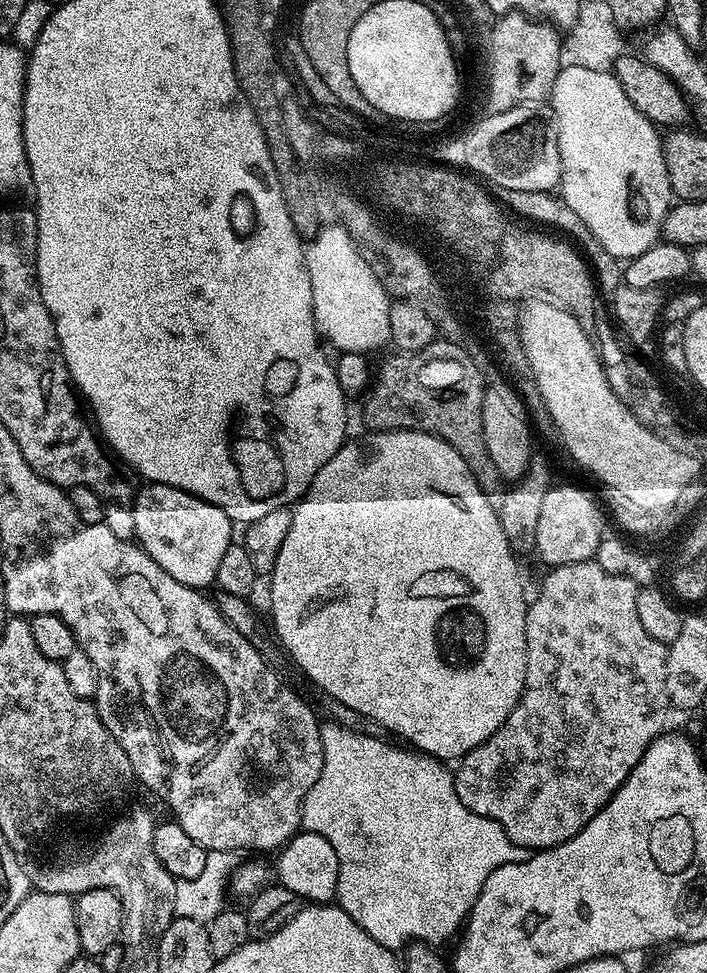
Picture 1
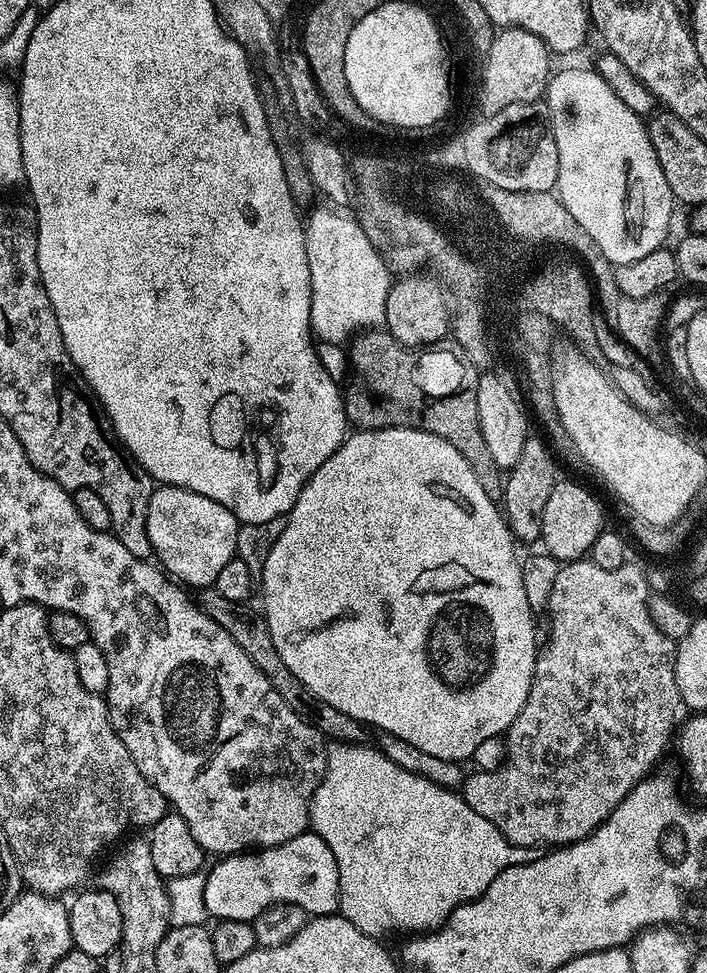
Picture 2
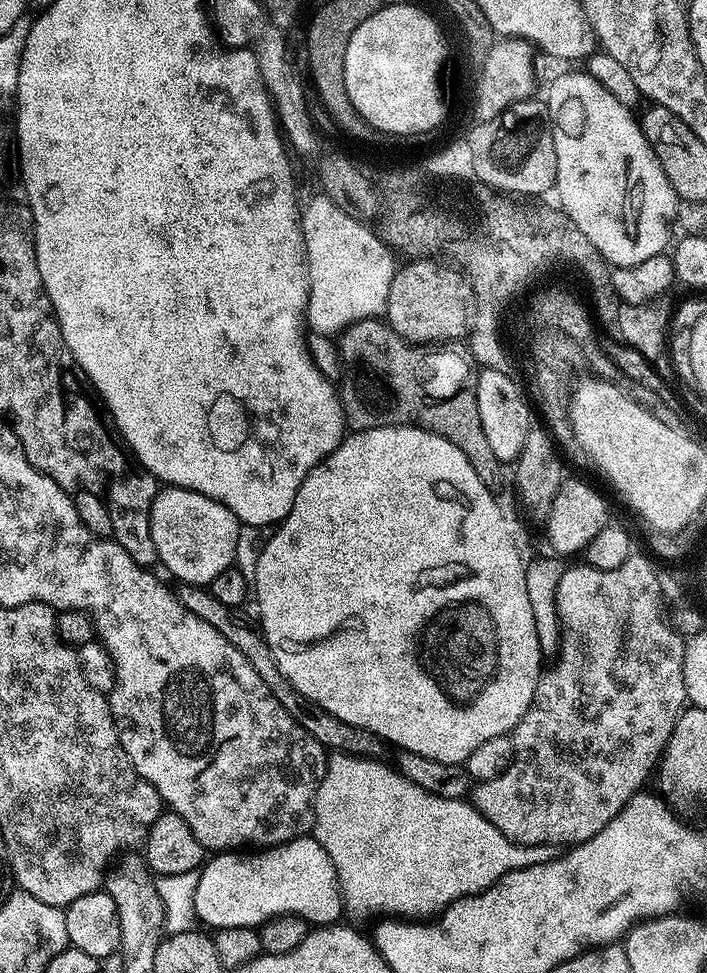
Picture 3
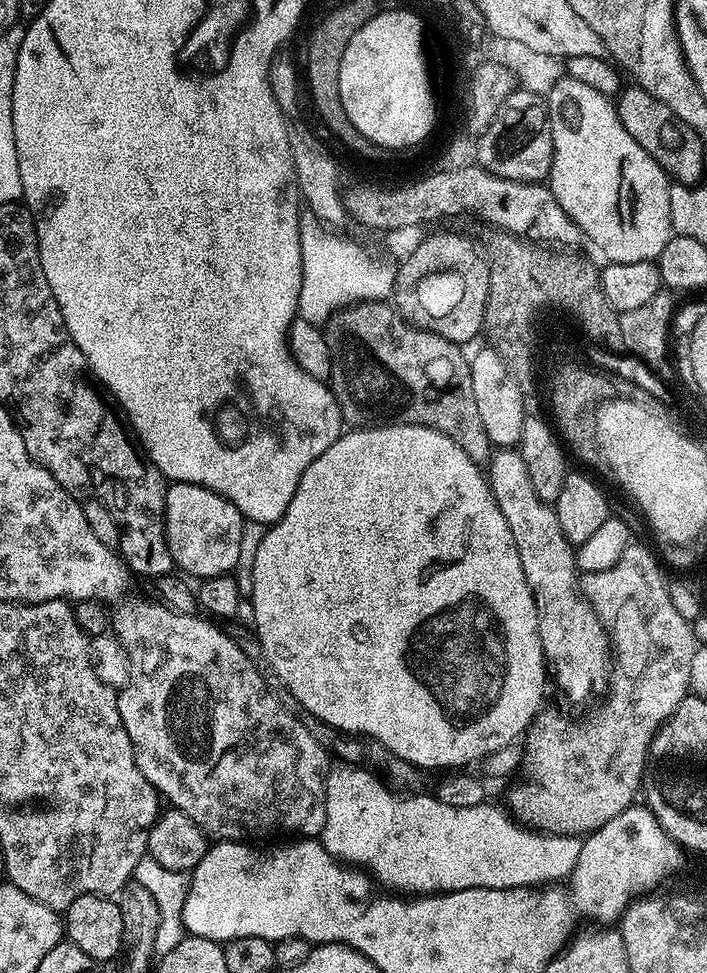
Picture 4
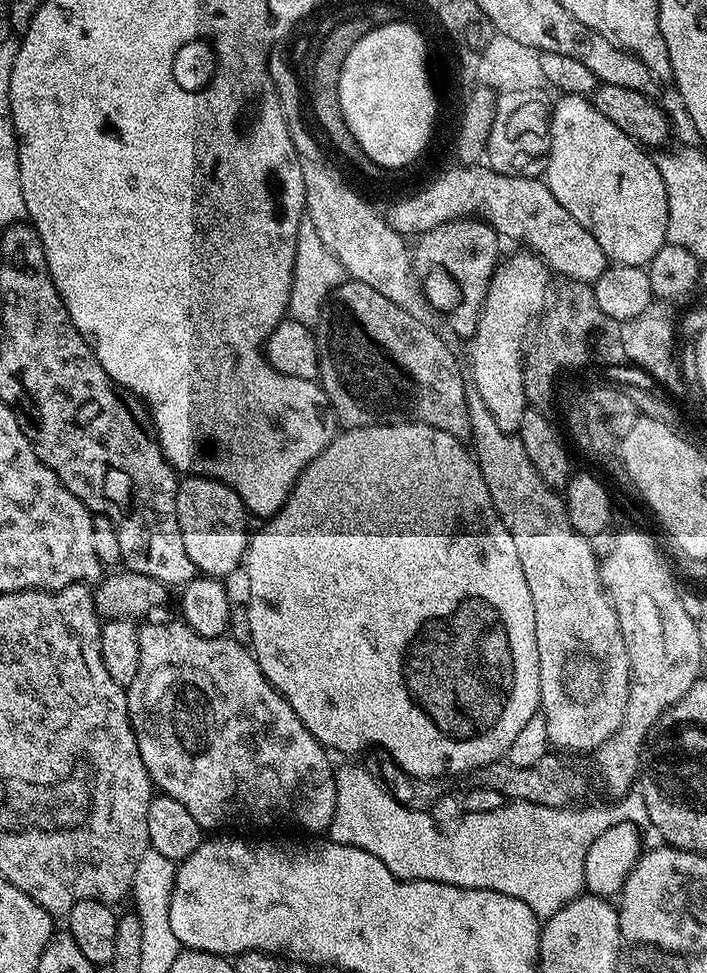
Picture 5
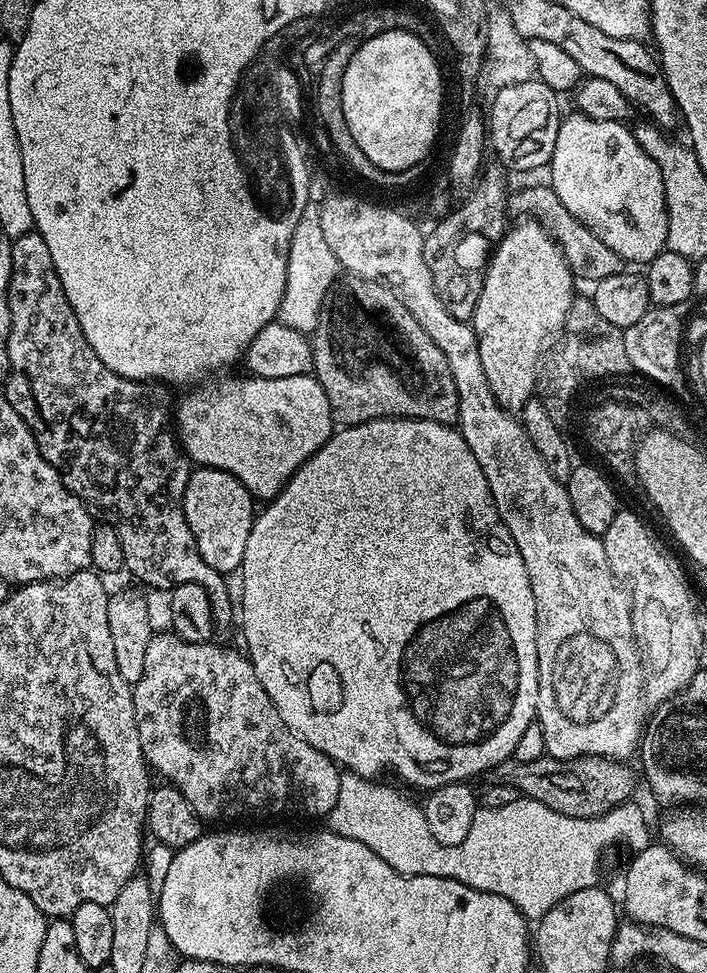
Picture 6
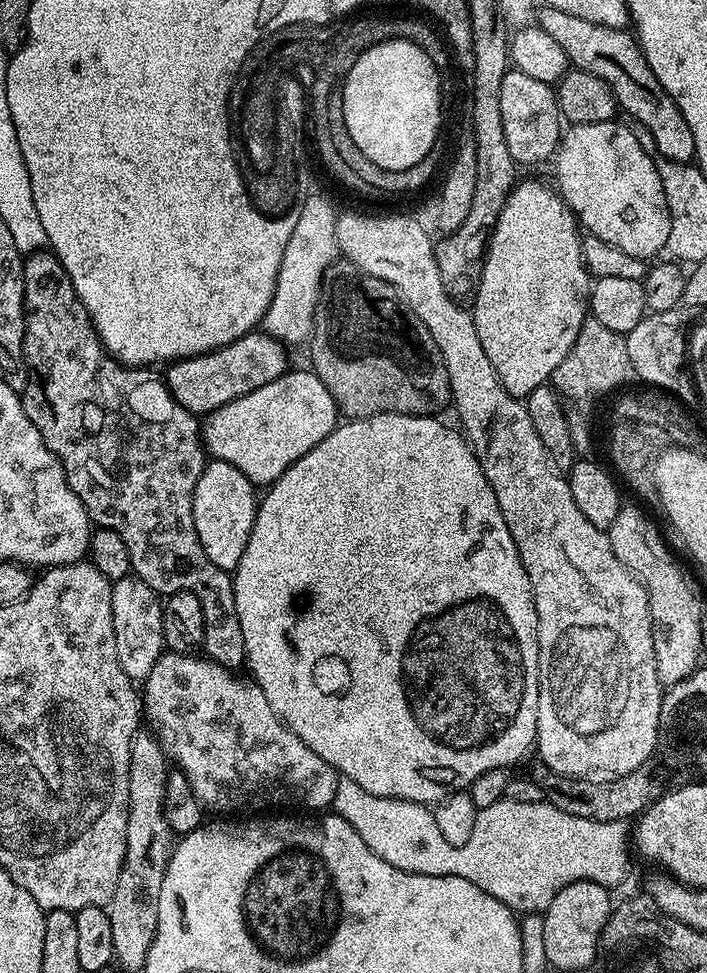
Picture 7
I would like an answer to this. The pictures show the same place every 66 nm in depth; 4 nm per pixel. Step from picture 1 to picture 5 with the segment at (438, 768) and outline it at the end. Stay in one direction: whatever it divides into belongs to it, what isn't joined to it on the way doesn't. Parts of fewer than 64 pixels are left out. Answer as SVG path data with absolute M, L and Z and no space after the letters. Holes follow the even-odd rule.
M348 764L345 768L337 767L335 773L336 805L332 824L327 831L327 835L335 844L354 846L366 850L366 854L374 854L374 858L378 858L378 862L382 862L382 866L386 866L386 870L390 870L390 874L394 874L398 880L433 880L459 888L494 890L498 894L518 898L518 902L526 902L526 906L530 906L530 910L534 910L540 918L554 915L563 904L569 904L585 891L586 854L594 838L598 838L598 834L606 834L610 826L633 824L640 829L643 843L648 848L658 848L662 844L660 832L650 822L646 802L636 790L608 802L612 804L602 804L598 808L551 808L506 802L498 810L490 810L486 814L465 815L464 821L453 832L439 832L428 812L410 810L402 806L379 780L369 774L367 767L355 768L354 765Z

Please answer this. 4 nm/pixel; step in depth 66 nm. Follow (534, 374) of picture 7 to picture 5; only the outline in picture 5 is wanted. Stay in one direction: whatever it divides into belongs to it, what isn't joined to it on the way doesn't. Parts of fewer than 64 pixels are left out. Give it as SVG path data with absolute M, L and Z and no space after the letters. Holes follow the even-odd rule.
M521 250L517 256L512 256L508 261L501 263L497 267L495 274L491 277L490 286L488 287L488 293L486 294L486 302L484 303L484 311L480 313L480 321L476 327L476 332L470 337L470 344L472 344L472 372L470 368L470 382L474 387L474 391L480 395L482 402L486 404L486 410L490 410L490 414L494 418L494 422L498 422L498 426L503 432L511 432L513 434L519 433L520 423L522 422L522 414L529 407L526 394L523 393L523 372L525 367L525 361L522 359L522 349L525 347L526 340L520 337L520 332L524 332L528 328L528 323L531 322L532 316L536 316L540 311L545 311L546 302L544 299L548 296L548 276L550 276L550 269L548 265L531 250Z

